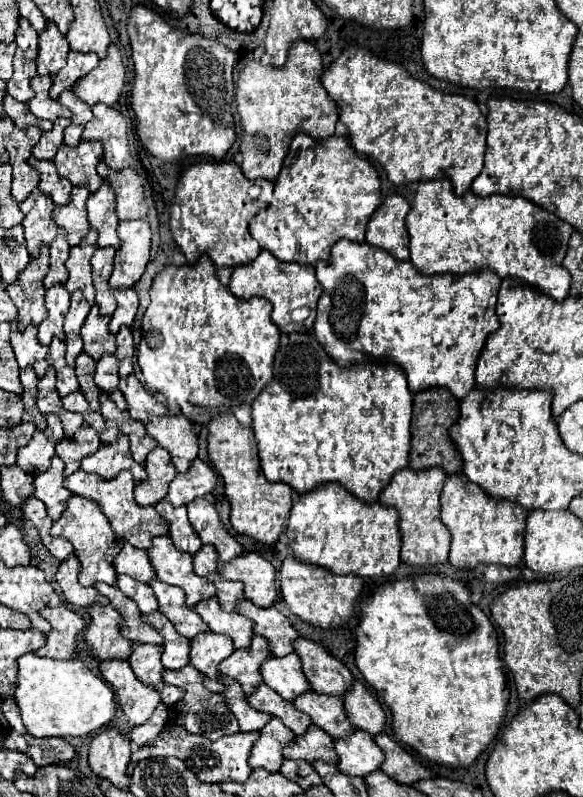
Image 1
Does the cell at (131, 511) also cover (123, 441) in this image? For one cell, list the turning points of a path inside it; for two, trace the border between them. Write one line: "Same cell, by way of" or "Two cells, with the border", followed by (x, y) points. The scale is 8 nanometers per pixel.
Two cells, with the border (80, 469), (83, 469), (85, 472), (98, 474), (101, 478), (106, 479), (114, 478), (119, 472), (126, 470), (133, 475), (136, 483)

